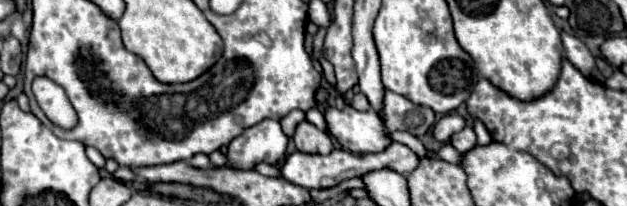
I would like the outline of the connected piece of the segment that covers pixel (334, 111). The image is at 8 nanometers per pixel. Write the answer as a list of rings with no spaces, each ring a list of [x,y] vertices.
[[[350,103],[344,109],[326,107],[324,119],[328,123],[328,131],[338,139],[342,149],[358,155],[384,151],[392,139],[378,117],[376,111],[356,111]]]

